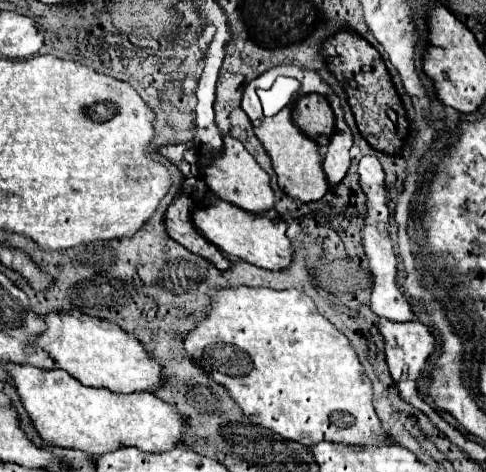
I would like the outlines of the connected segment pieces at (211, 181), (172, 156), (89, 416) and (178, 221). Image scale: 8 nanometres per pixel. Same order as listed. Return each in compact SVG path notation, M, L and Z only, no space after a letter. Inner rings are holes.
M223 135L223 151L219 151L207 165L201 167L205 185L221 199L239 205L245 211L261 213L273 207L273 189L269 185L269 175L255 163L253 155L247 153L241 141Z
M179 143L179 145L163 145L163 147L157 147L157 153L161 153L165 159L169 159L183 175L189 175L189 163L183 159L183 151L187 149L185 143Z
M9 363L7 373L7 383L17 389L33 427L49 445L101 455L119 447L137 447L147 453L161 453L173 449L181 441L185 425L181 415L153 393L119 395L105 387L85 387L61 369L47 371L33 365Z
M177 195L177 197L173 199L173 203L167 207L167 215L165 215L165 231L167 231L167 235L169 235L173 241L177 241L179 245L183 245L185 249L189 249L191 253L195 253L195 255L199 255L199 257L211 261L217 269L221 269L221 271L227 269L227 267L229 267L229 261L215 249L215 245L211 245L205 237L201 237L201 233L197 233L197 229L195 229L193 223L191 223L193 199L189 199L189 195L183 195L183 197L187 197L187 199L181 201L181 195Z

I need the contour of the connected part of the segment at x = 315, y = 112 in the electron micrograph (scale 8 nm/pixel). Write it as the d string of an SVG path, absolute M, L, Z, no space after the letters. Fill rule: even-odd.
M301 95L293 103L293 123L317 145L327 145L333 135L333 111L321 95Z

